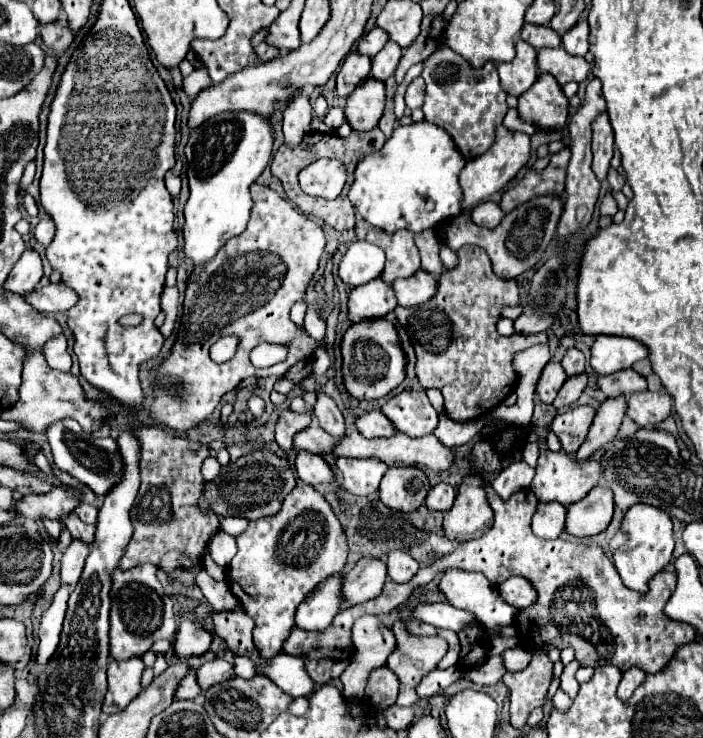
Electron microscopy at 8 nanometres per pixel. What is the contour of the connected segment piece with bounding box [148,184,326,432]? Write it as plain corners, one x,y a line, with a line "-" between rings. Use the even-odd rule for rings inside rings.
252,184
250,194
254,204
246,230
228,240
208,264
194,266
186,280
184,314
176,342
170,354
152,368
154,400
148,410
160,428
186,432
202,424
214,412
218,400
244,378
262,374
282,378
300,358
311,359
319,346
306,332
296,328
290,320
290,308
302,300
318,269
326,244
324,230
268,186
-
222,336
236,336
240,342
232,360
216,364
208,350
-
262,342
288,342
288,358
270,368
254,368
248,354

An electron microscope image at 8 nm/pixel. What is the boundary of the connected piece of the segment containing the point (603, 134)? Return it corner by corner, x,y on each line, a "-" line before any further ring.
606,112
600,114
592,124
592,152
594,152
592,170
598,180
604,180
610,168
610,160
614,156
614,132

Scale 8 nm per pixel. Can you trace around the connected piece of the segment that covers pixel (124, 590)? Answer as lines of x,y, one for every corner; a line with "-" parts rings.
142,564
130,570
112,572
112,608
110,608
110,654
116,660
130,656
142,656
150,650
154,640
172,640
176,634
176,618
172,612
172,600
166,596
162,584
156,578
156,566

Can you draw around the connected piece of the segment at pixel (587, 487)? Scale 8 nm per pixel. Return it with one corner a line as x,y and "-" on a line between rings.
540,442
540,458
536,466
536,476
530,484
530,490
536,494
540,502
560,502
560,504
574,504
582,500
596,484
602,482
602,464
596,460
584,460
584,464
576,462
574,458
566,456
564,452
550,452
546,442

